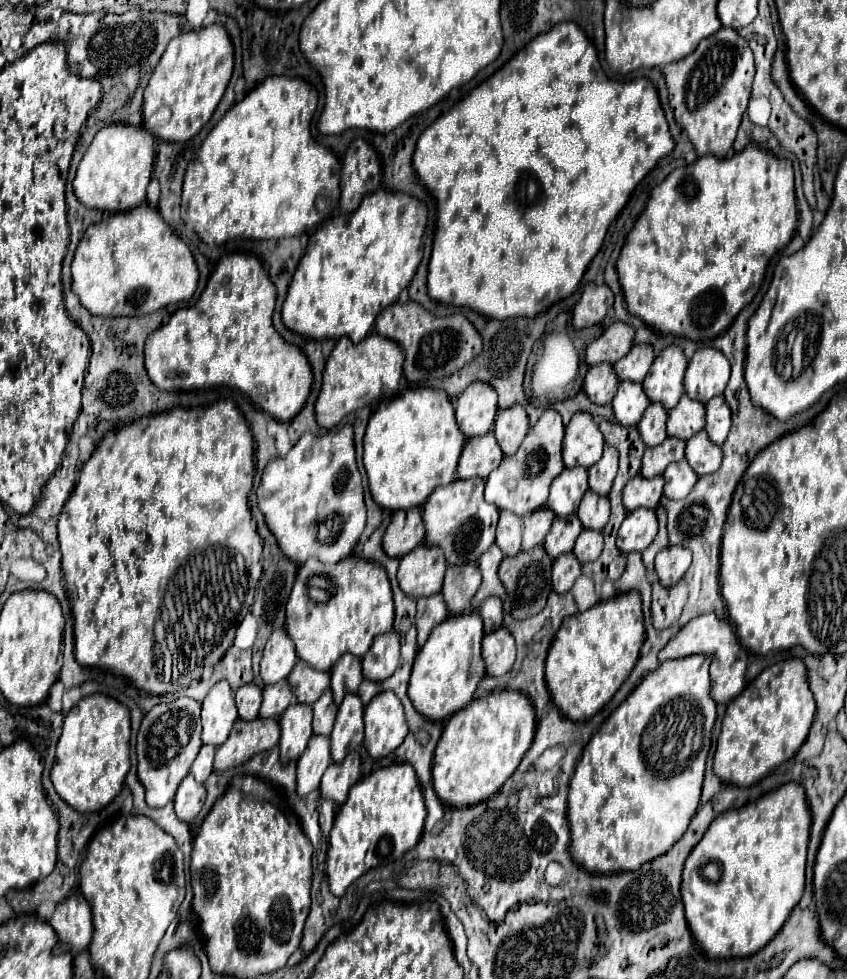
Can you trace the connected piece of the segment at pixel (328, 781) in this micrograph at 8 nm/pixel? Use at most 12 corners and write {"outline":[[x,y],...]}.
{"outline":[[353,751],[331,763],[319,793],[343,805],[361,777],[361,759]]}

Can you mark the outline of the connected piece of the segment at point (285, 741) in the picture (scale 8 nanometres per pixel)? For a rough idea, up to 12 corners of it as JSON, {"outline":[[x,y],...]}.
{"outline":[[291,703],[279,717],[279,759],[301,757],[311,731],[311,707]]}

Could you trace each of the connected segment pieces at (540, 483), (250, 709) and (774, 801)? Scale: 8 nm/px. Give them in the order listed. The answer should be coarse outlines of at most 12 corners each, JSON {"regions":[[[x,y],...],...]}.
{"regions":[[[547,409],[489,475],[485,501],[519,517],[563,471],[563,421]],[[255,683],[235,693],[239,717],[253,721],[261,707],[261,689]],[[799,783],[725,811],[685,861],[709,959],[749,957],[803,895]]]}

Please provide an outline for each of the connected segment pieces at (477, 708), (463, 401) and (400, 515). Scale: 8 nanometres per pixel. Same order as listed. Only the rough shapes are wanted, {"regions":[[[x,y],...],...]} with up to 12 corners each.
{"regions":[[[521,691],[473,699],[443,727],[433,787],[493,797],[535,737]],[[481,381],[457,399],[455,417],[467,439],[489,433],[497,393]],[[419,509],[397,511],[383,551],[401,559],[425,539]]]}

